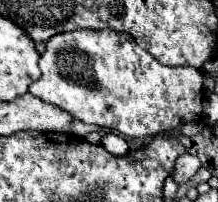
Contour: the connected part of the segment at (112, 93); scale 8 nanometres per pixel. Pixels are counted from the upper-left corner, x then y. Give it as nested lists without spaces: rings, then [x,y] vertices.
[[[76,30],[52,36],[40,58],[42,76],[30,84],[30,92],[74,118],[106,126],[128,137],[154,137],[182,122],[202,117],[202,72],[190,66],[164,66],[140,48],[126,32]]]

